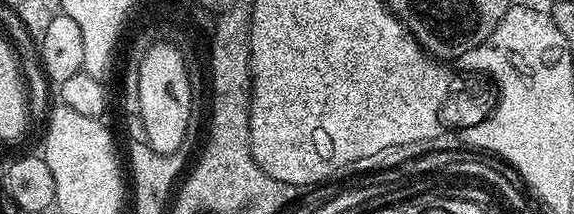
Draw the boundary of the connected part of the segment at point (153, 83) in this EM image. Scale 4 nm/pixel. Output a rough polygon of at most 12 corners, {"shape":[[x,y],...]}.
{"shape":[[158,41],[140,65],[146,143],[187,143],[193,90],[184,55]]}

